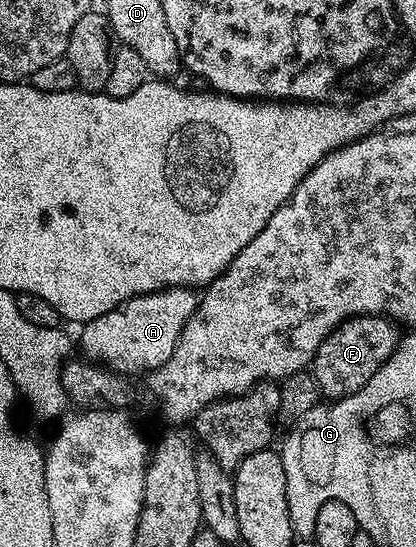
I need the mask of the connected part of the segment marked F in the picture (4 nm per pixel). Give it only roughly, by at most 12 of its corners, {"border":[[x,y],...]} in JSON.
{"border":[[354,316],[313,358],[319,393],[360,391],[398,349],[399,325]]}

